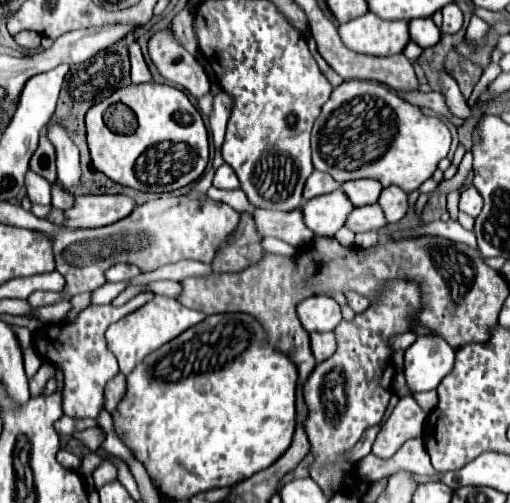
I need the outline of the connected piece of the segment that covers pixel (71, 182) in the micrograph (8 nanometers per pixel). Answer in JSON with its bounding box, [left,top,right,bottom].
[47,124,81,188]

